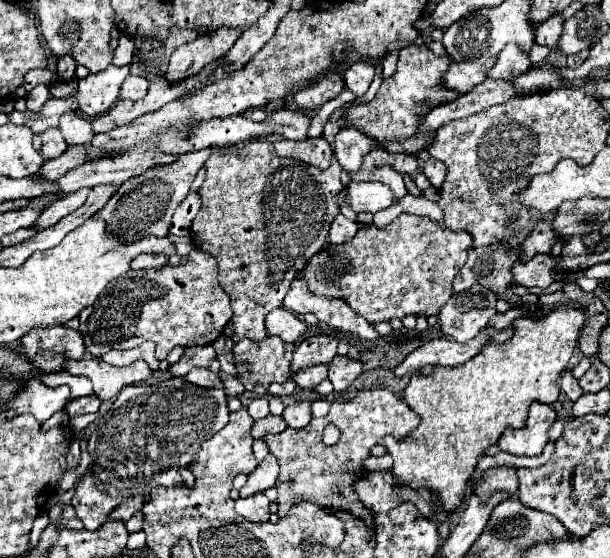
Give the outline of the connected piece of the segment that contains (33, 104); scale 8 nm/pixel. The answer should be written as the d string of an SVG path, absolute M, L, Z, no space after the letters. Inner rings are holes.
M37 84L29 94L27 94L27 108L31 112L39 112L41 106L51 98L49 94L49 88L45 84Z

